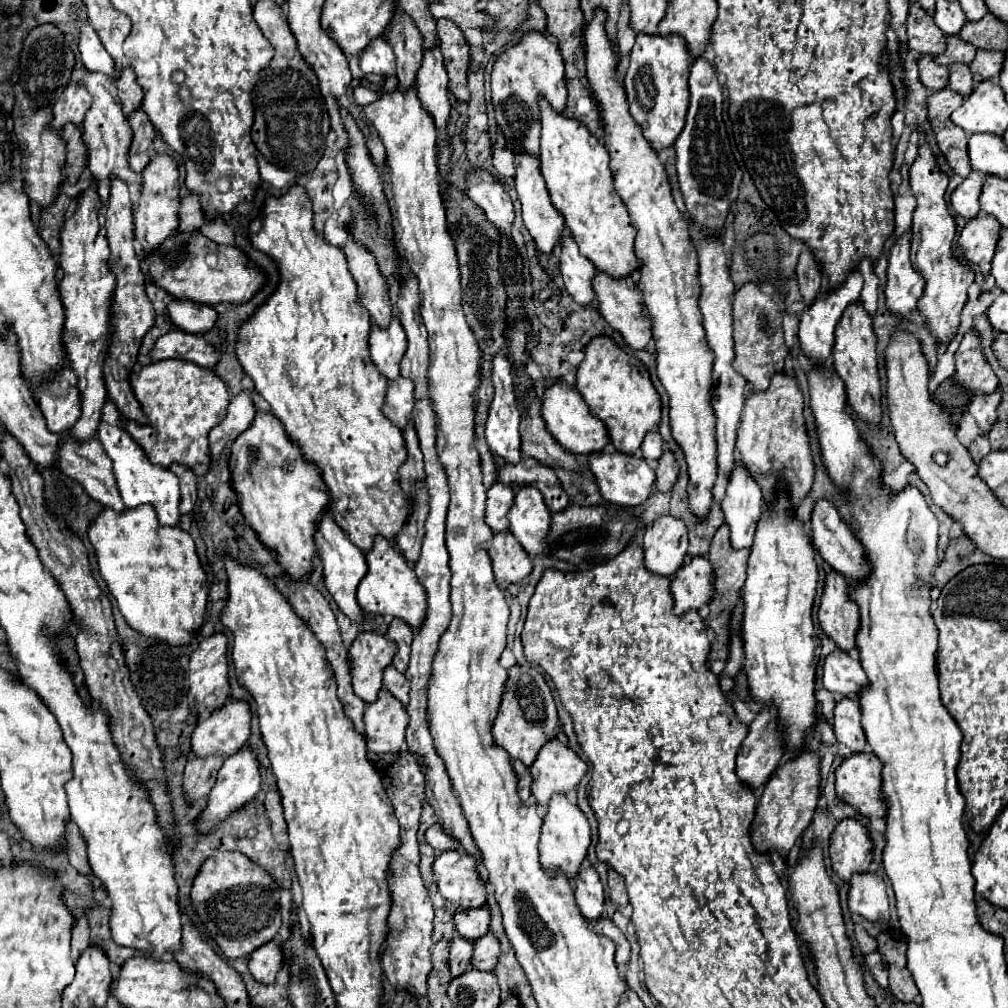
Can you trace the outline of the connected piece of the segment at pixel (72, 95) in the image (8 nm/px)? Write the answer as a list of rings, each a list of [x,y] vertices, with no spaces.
[[[75,80],[69,82],[65,86],[65,90],[61,92],[59,100],[53,106],[53,118],[51,118],[47,128],[61,132],[65,124],[81,126],[89,106],[91,106],[91,94],[87,90],[83,90],[83,88],[79,88],[75,84]]]

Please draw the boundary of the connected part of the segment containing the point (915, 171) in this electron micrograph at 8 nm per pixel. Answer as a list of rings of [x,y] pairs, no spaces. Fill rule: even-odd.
[[[921,136],[921,144],[919,144],[919,156],[917,156],[917,160],[913,162],[913,166],[909,170],[909,178],[911,178],[911,190],[913,190],[913,194],[917,198],[917,208],[915,208],[915,216],[913,216],[913,228],[911,228],[911,232],[913,232],[913,238],[911,238],[911,262],[921,272],[921,276],[925,278],[925,290],[923,290],[923,296],[921,296],[917,308],[927,318],[927,328],[929,328],[931,336],[937,340],[937,344],[945,344],[947,346],[947,344],[951,344],[951,340],[957,334],[959,316],[961,316],[961,310],[963,310],[965,300],[967,300],[967,288],[971,286],[975,274],[973,274],[973,270],[969,266],[961,264],[951,254],[951,242],[953,242],[953,236],[955,236],[955,220],[949,214],[947,204],[945,204],[945,190],[947,190],[949,180],[935,166],[935,158],[933,158],[929,146],[923,142],[923,136]]]

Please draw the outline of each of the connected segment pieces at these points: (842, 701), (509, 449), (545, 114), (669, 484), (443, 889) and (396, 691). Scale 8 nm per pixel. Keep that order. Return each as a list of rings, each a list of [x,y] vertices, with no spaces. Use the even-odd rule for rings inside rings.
[[[839,698],[833,710],[833,732],[837,742],[845,744],[851,752],[865,750],[865,732],[861,728],[861,710],[857,698]]]
[[[499,352],[493,358],[493,386],[495,386],[495,396],[493,402],[489,406],[489,418],[485,422],[485,438],[487,444],[491,448],[491,452],[499,454],[505,462],[517,464],[521,458],[521,440],[519,440],[519,410],[515,404],[515,396],[513,396],[513,378],[511,378],[511,364],[507,362],[507,358],[503,356],[503,352]]]
[[[539,98],[541,112],[541,148],[539,162],[541,174],[547,182],[547,190],[553,206],[563,214],[565,226],[575,238],[579,252],[587,256],[597,270],[621,278],[637,268],[633,252],[635,228],[629,220],[627,208],[613,188],[613,176],[609,170],[609,154],[605,146],[575,118],[553,110],[545,98]]]
[[[663,452],[663,456],[657,460],[657,480],[655,480],[655,486],[657,490],[661,492],[669,492],[677,480],[677,474],[679,474],[679,464],[673,456],[673,452]]]
[[[447,850],[437,856],[433,876],[441,896],[461,910],[479,908],[487,900],[487,890],[475,870],[475,860],[461,850]]]
[[[389,666],[383,674],[383,686],[403,704],[409,702],[409,680],[407,674],[401,674],[395,666]]]

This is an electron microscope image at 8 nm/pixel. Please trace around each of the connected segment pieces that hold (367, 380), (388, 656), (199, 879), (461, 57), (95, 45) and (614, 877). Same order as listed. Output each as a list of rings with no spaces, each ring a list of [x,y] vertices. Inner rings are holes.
[[[293,184],[287,188],[287,192],[283,196],[267,196],[261,212],[257,218],[253,218],[249,222],[249,242],[255,250],[267,254],[269,258],[275,260],[277,268],[279,268],[279,284],[275,288],[275,292],[267,298],[265,304],[261,304],[247,320],[243,320],[237,328],[237,342],[235,342],[235,352],[237,352],[237,358],[245,370],[247,376],[251,376],[253,384],[255,384],[255,390],[269,402],[273,414],[285,424],[285,430],[289,434],[289,438],[293,442],[297,442],[303,450],[303,456],[311,462],[317,462],[319,470],[323,472],[323,480],[325,484],[329,486],[329,492],[331,492],[331,498],[337,500],[341,494],[347,494],[349,496],[349,512],[345,516],[333,516],[333,520],[343,528],[343,532],[347,534],[347,538],[359,546],[363,552],[367,552],[373,544],[373,538],[377,534],[385,536],[387,540],[395,538],[395,534],[401,530],[401,526],[405,524],[405,518],[409,516],[409,506],[407,506],[407,498],[399,486],[399,468],[401,464],[405,462],[407,454],[405,454],[405,438],[403,438],[403,432],[393,426],[385,416],[383,416],[383,404],[385,404],[385,390],[387,390],[387,378],[383,374],[379,374],[379,370],[373,366],[371,358],[369,358],[369,346],[367,346],[367,340],[369,340],[369,334],[371,334],[371,322],[369,322],[369,314],[365,308],[361,308],[357,304],[357,286],[355,286],[355,280],[351,276],[351,272],[347,270],[347,258],[343,254],[343,250],[339,246],[331,246],[323,236],[319,236],[315,232],[315,226],[313,226],[313,204],[309,202],[307,198],[309,194],[305,194],[305,190],[301,190],[301,186]]]
[[[361,632],[349,648],[353,692],[363,702],[375,702],[381,688],[381,674],[391,664],[397,644],[377,632]]]
[[[218,851],[199,868],[191,888],[191,902],[205,926],[205,932],[229,960],[249,956],[255,950],[249,958],[251,976],[259,984],[275,982],[277,972],[283,966],[281,946],[273,940],[281,928],[281,906],[273,878],[261,866],[251,862],[241,852]]]
[[[445,18],[437,20],[437,34],[441,38],[441,52],[445,60],[445,70],[449,74],[449,86],[447,90],[461,102],[469,100],[469,90],[465,86],[465,72],[469,66],[469,46],[461,34],[461,30],[455,26],[455,22],[449,22]]]
[[[73,12],[73,24],[79,28],[79,44],[77,46],[79,46],[79,52],[81,52],[83,66],[89,68],[89,70],[95,70],[95,72],[109,74],[111,78],[117,78],[119,74],[113,70],[113,58],[103,48],[99,36],[91,28],[89,20],[81,20],[77,16],[79,14]]]
[[[609,870],[609,898],[615,906],[625,906],[629,902],[623,878],[615,870]]]

